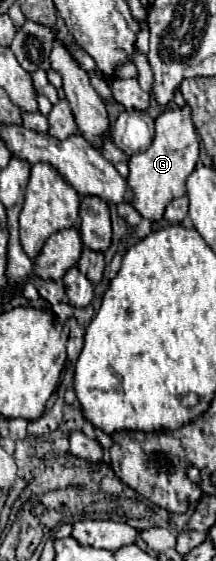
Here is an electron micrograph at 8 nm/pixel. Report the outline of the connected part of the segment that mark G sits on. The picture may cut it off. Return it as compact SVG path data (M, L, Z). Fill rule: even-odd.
M188 105L184 107L168 107L156 117L156 135L152 145L130 157L128 167L128 185L134 191L134 209L150 219L158 221L162 219L164 207L174 199L186 195L186 179L194 171L194 165L200 155L200 141L198 141L198 129L192 121L192 109Z

